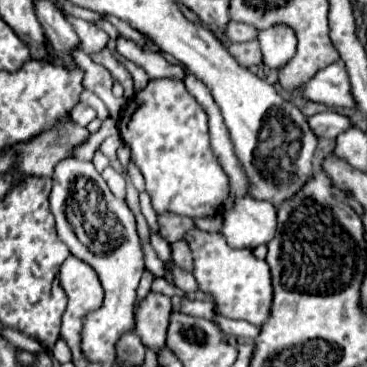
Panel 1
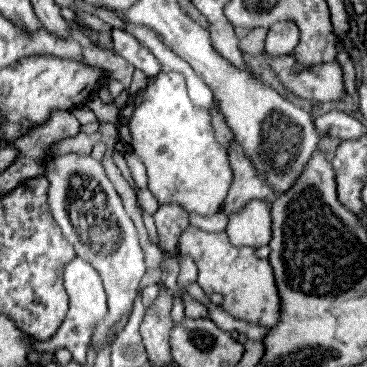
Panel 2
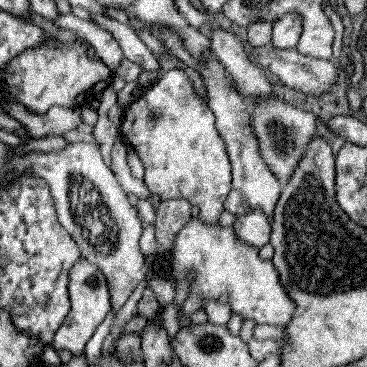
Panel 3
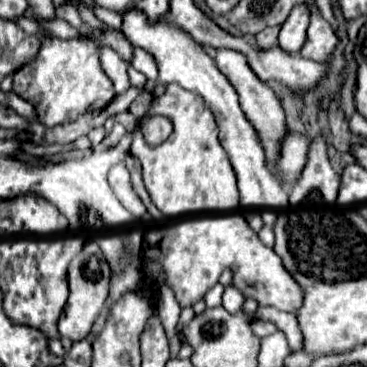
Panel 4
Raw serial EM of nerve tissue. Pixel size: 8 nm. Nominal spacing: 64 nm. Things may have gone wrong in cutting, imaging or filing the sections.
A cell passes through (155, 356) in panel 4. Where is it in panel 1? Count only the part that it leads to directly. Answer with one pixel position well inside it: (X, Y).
(153, 318)

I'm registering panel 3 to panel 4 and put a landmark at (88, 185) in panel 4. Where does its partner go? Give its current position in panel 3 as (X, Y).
(84, 166)

